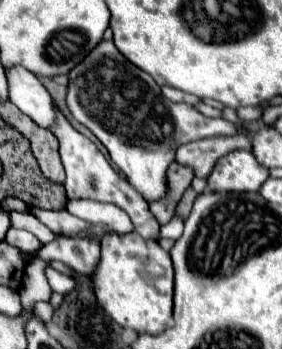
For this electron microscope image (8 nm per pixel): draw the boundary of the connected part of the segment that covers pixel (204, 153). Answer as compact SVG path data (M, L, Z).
M240 134L240 136L212 136L212 138L188 142L178 148L176 162L192 166L196 176L208 178L214 164L232 150L252 150L250 138Z

